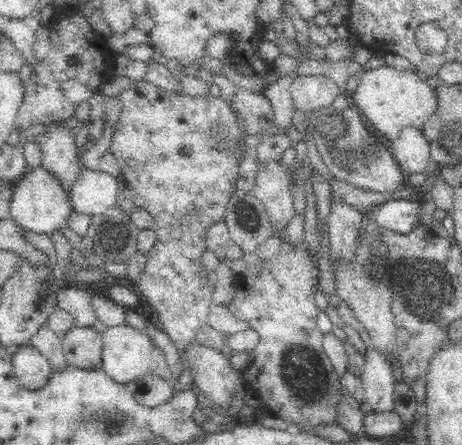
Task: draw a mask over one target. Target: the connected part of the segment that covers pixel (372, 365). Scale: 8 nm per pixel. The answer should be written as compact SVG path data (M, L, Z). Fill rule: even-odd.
M376 347L368 348L366 356L366 368L361 375L364 389L366 389L365 401L370 404L372 412L396 413L394 405L394 383L390 362Z

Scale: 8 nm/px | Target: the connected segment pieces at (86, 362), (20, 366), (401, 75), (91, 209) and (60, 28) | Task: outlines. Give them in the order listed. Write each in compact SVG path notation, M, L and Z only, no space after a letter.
M72 328L61 339L63 353L72 368L88 372L103 370L103 342L100 333L94 328Z
M22 346L10 358L13 375L26 390L42 390L55 370L47 358L32 346Z
M406 65L387 66L365 70L358 80L358 87L350 95L354 104L371 122L371 126L389 139L395 139L406 125L423 127L438 107L436 88L428 86L416 74L416 68Z
M83 166L70 187L73 210L91 216L104 212L123 196L116 177L99 168Z
M78 14L72 18L58 18L54 24L47 26L50 32L51 52L31 68L31 74L25 81L25 98L11 126L11 132L28 134L34 126L54 125L62 120L70 120L78 114L78 106L70 102L62 90L62 82L75 79L89 89L98 89L107 79L104 63L98 50L92 49L95 32Z

